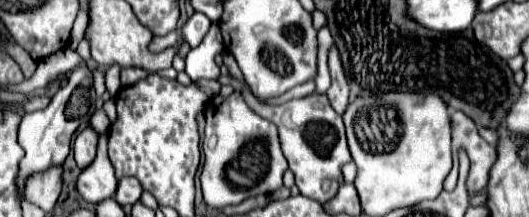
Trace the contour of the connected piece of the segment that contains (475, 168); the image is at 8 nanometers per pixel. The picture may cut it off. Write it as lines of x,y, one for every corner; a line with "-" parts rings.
453,112
451,120
453,120
453,152
455,154
459,154
459,150
467,152
471,160
471,172
467,184
469,184
469,192
477,194
487,188
489,168
495,164
497,150
479,136
477,126
469,116
461,112

